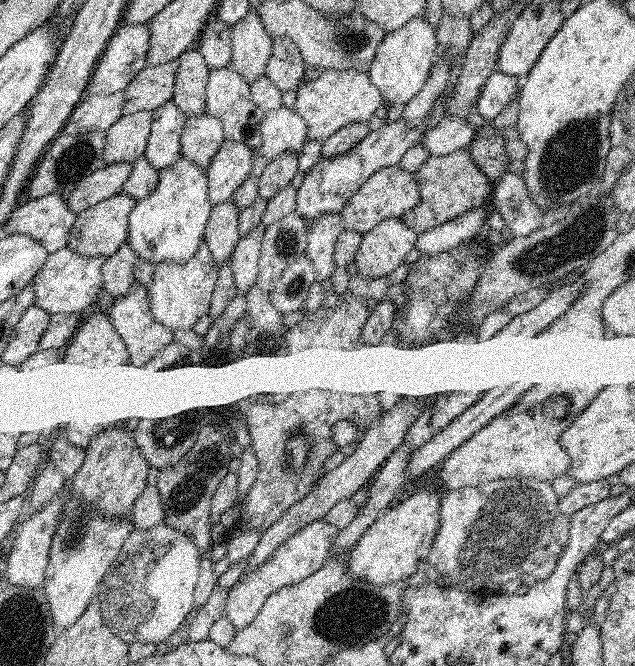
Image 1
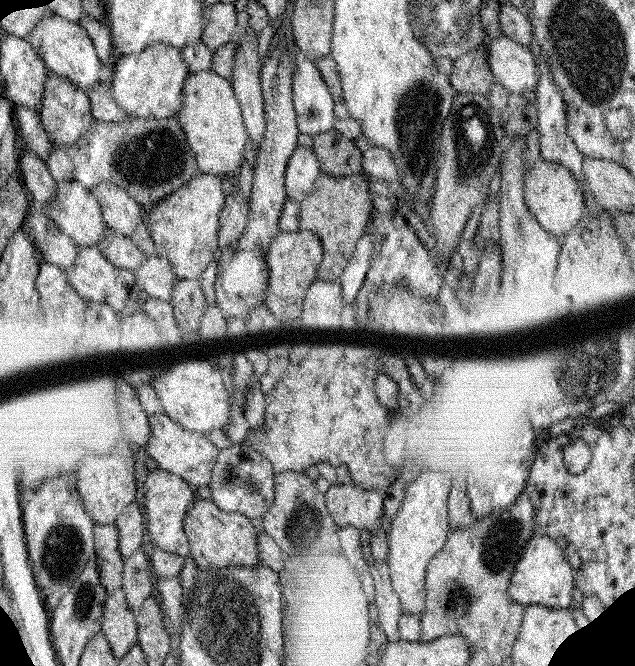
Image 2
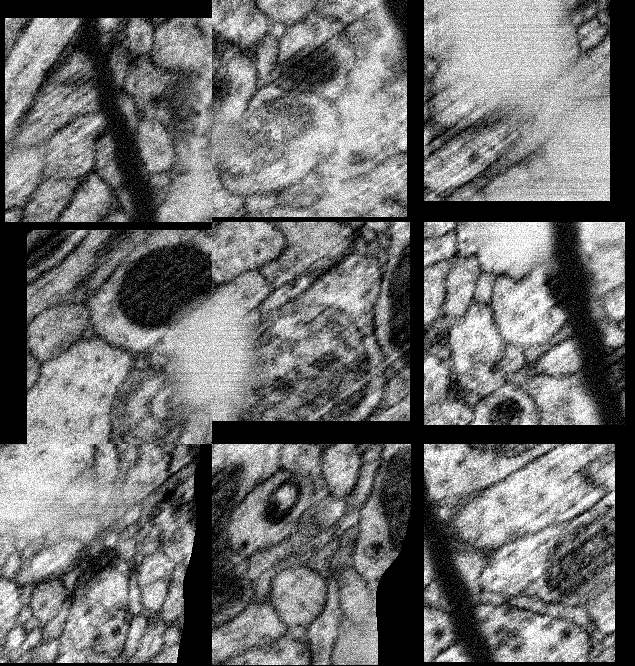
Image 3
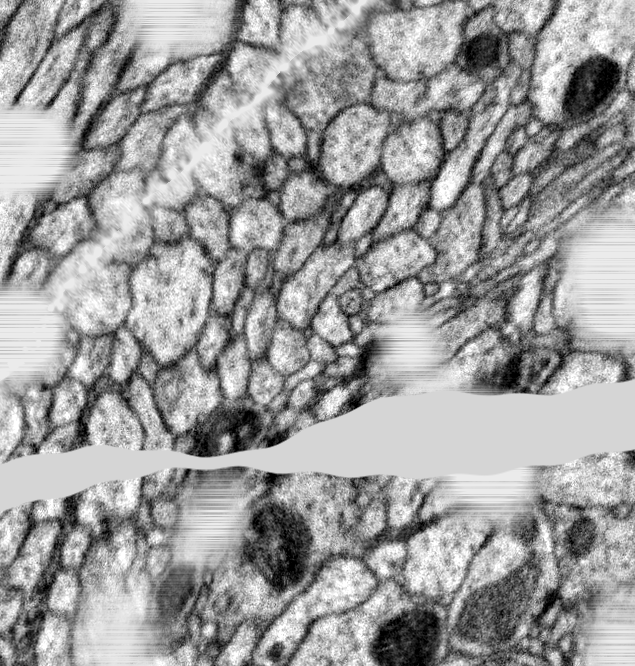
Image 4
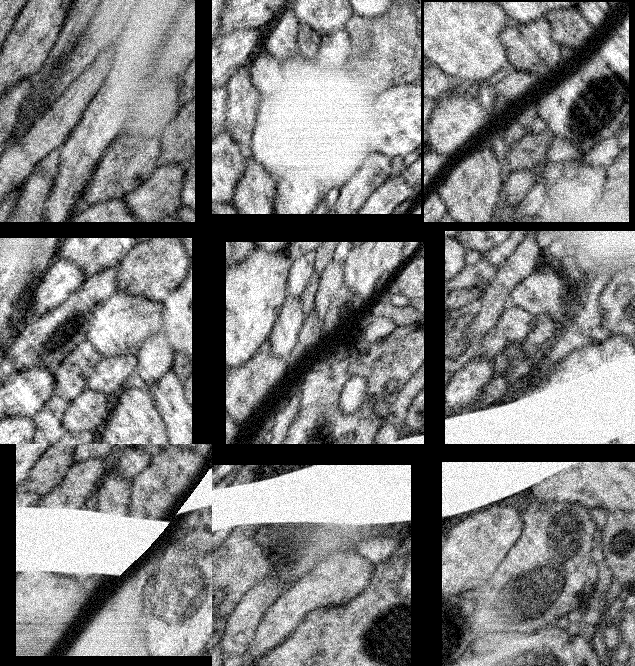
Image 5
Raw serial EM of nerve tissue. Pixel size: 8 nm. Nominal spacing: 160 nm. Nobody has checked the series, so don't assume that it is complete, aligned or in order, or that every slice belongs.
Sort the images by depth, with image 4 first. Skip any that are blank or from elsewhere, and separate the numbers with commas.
4, 5, 1, 2, 3

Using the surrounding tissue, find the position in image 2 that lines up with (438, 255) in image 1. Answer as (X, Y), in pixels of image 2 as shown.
(380, 280)

